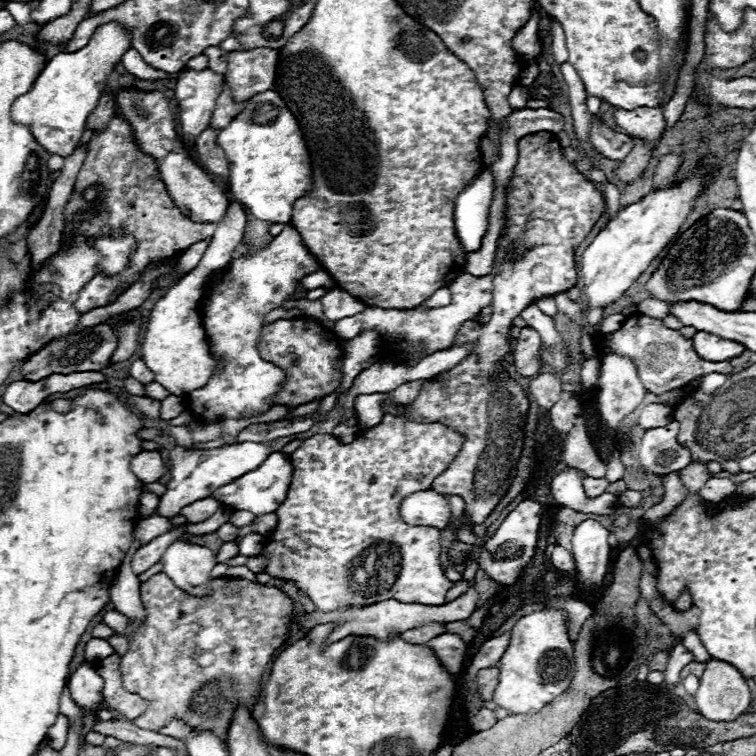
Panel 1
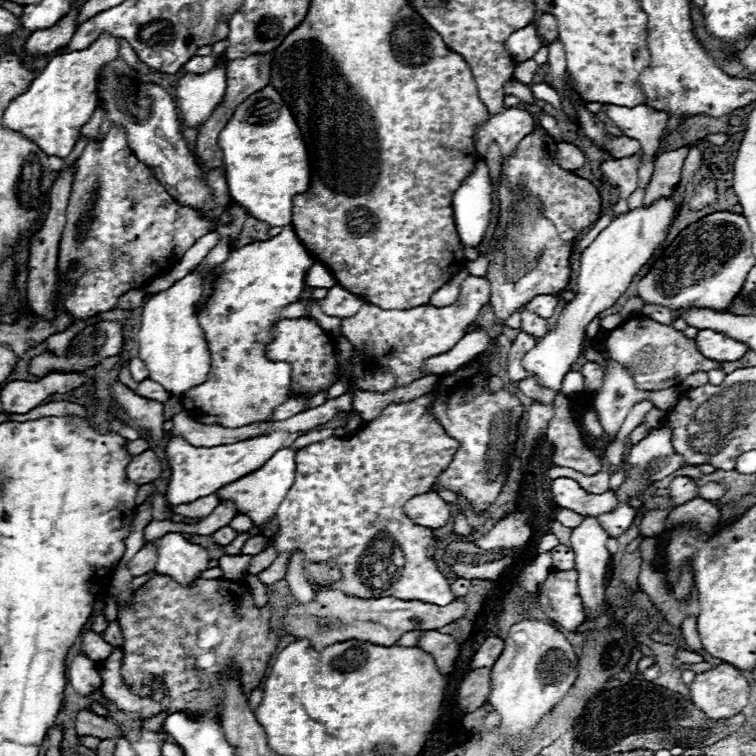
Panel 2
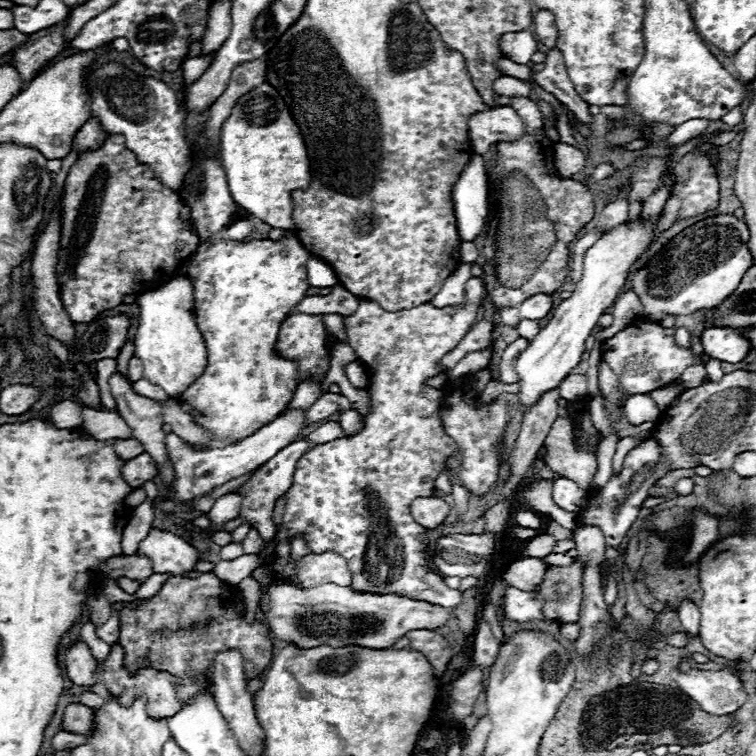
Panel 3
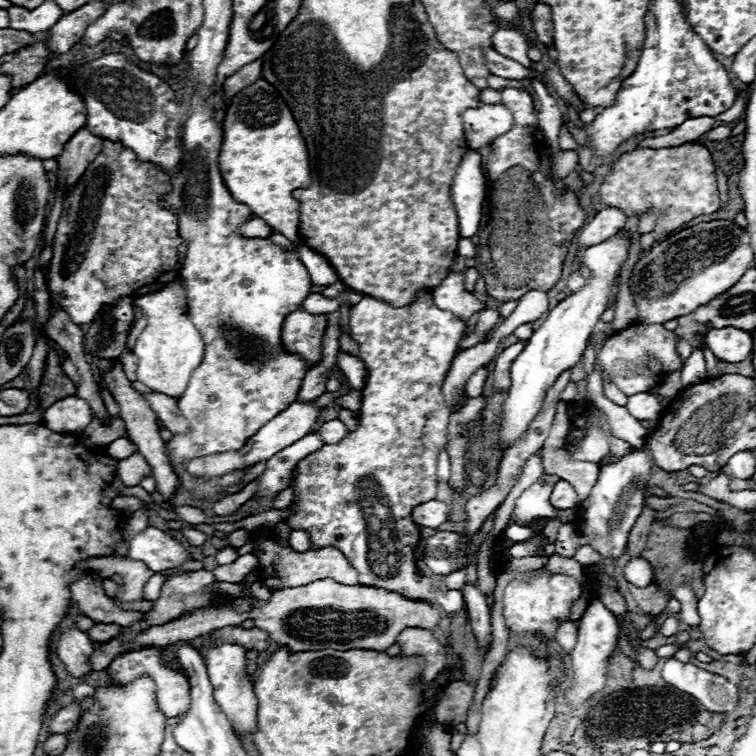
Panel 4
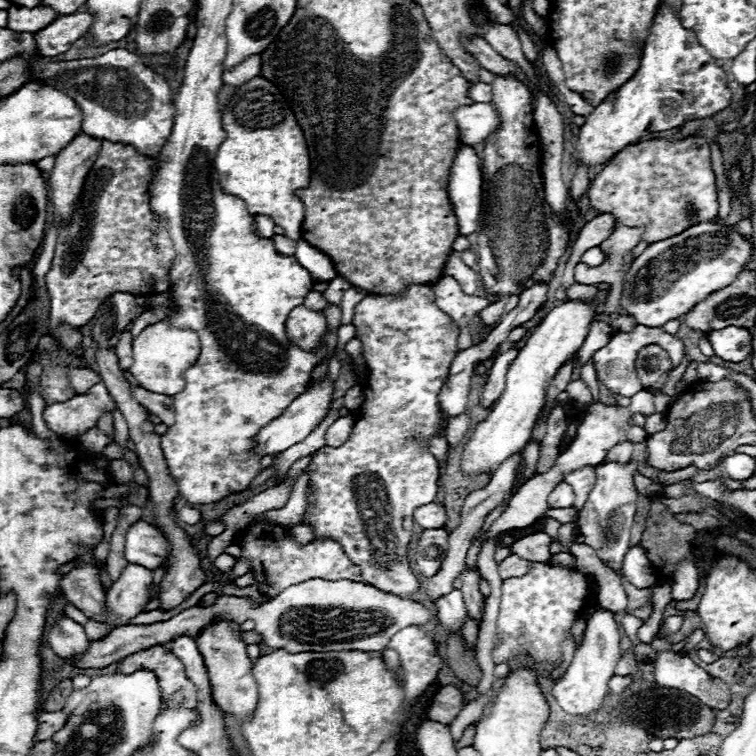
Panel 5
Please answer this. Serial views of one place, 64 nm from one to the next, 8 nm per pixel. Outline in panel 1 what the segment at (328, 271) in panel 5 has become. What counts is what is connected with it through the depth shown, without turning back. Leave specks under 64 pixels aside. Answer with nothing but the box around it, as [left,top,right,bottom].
[300,268,336,290]

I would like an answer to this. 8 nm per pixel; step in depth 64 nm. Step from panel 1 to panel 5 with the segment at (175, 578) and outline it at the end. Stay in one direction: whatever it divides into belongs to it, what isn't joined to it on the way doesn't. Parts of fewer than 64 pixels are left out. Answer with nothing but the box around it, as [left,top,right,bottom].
[124,520,168,570]

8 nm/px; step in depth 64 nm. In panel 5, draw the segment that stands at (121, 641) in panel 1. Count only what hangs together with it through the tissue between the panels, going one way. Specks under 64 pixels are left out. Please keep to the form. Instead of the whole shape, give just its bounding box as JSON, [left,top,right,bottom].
[84,618,112,640]

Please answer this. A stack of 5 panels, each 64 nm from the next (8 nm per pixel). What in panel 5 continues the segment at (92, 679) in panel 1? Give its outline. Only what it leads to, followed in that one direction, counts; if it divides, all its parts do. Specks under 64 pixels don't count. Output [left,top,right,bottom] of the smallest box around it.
[46,616,88,658]

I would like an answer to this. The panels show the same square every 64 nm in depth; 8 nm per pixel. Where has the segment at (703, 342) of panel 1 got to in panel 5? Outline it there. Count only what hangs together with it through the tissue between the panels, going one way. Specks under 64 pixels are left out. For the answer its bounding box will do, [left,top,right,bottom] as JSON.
[708,326,752,362]

